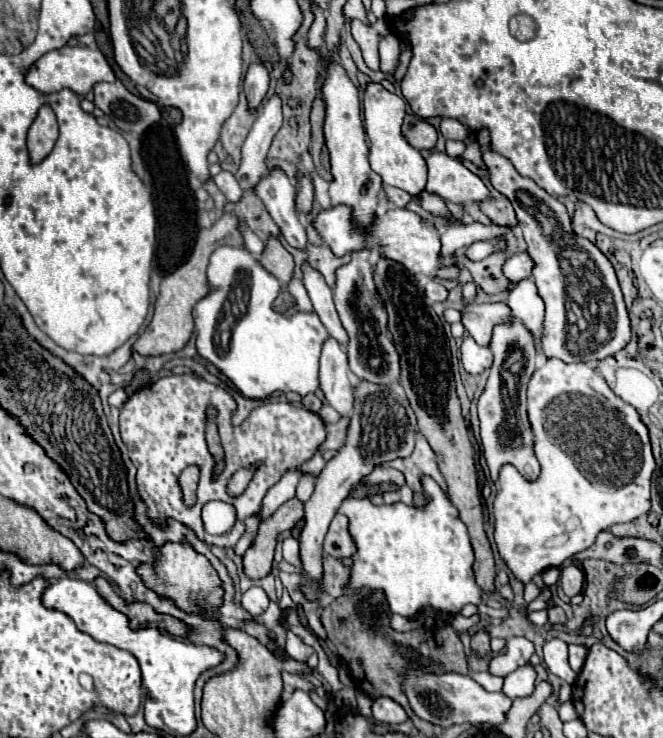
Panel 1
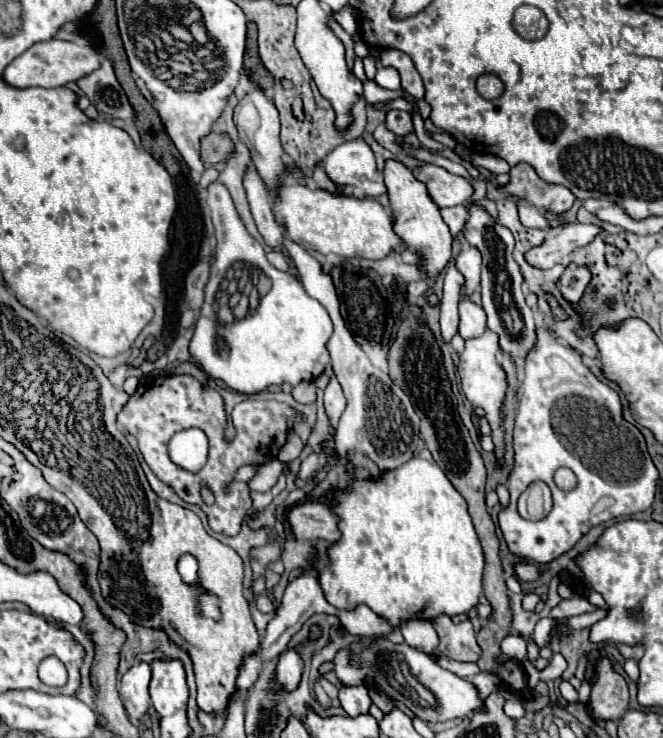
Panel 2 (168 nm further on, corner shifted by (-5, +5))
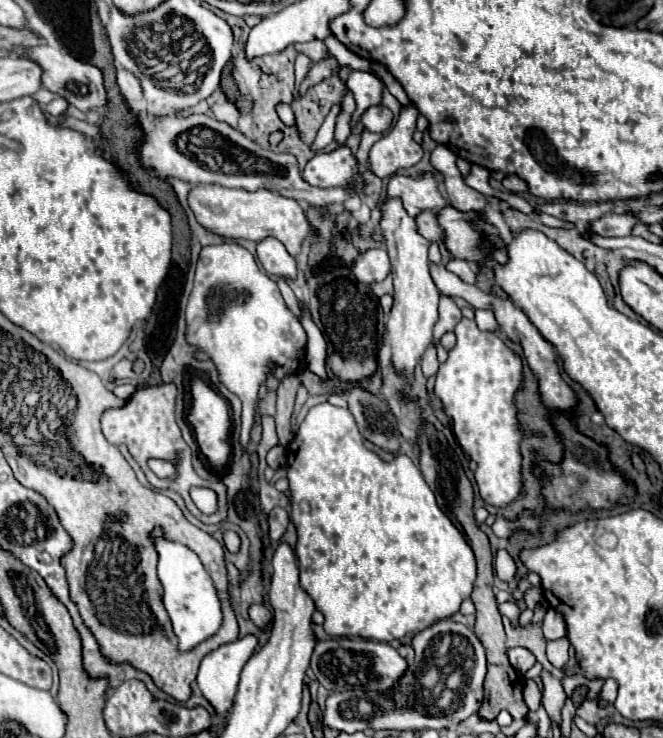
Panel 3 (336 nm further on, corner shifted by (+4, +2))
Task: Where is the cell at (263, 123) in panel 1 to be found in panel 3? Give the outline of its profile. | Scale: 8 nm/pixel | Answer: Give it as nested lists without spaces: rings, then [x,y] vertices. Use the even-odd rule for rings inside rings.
[[[262,240],[258,244],[258,260],[270,276],[280,276],[286,280],[296,278],[296,260],[278,240]]]

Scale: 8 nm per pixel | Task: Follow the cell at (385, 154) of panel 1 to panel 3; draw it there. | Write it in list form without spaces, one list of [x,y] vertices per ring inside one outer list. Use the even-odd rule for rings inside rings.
[[[386,200],[382,206],[382,234],[386,238],[386,250],[392,262],[392,278],[394,278],[394,306],[390,310],[386,322],[384,338],[390,344],[390,362],[396,374],[404,378],[412,378],[416,364],[420,362],[426,348],[432,344],[432,328],[438,320],[438,300],[436,286],[428,276],[428,246],[430,242],[416,232],[416,222],[408,216],[400,204],[400,200]]]

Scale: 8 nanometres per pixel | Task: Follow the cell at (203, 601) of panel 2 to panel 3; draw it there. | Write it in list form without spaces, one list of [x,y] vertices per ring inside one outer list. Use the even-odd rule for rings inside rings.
[[[158,526],[150,532],[150,538],[158,554],[156,568],[158,568],[158,580],[164,588],[162,602],[172,620],[172,628],[178,638],[178,650],[188,652],[196,644],[204,642],[206,638],[218,632],[222,624],[222,604],[220,604],[220,598],[218,598],[218,592],[210,574],[204,570],[200,558],[188,546],[164,538],[164,532]]]

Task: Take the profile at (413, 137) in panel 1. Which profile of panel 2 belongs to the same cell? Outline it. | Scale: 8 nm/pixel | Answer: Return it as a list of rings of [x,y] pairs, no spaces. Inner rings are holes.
[[[387,111],[387,127],[399,135],[399,137],[405,137],[409,133],[413,133],[413,121],[411,121],[411,115],[407,111]]]

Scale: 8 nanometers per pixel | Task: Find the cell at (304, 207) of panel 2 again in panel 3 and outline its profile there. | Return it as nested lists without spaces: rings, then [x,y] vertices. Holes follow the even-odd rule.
[[[200,184],[188,192],[188,206],[194,212],[200,226],[224,236],[224,238],[244,238],[252,242],[262,242],[264,238],[280,240],[292,256],[300,254],[302,244],[310,236],[312,228],[298,206],[296,200],[276,196],[276,192],[244,192],[238,188],[224,188],[218,184]]]

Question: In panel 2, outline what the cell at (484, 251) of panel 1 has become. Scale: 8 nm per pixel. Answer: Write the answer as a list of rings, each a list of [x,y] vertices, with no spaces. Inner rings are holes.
[[[469,247],[465,251],[461,251],[457,257],[457,269],[465,275],[467,283],[465,283],[465,289],[467,289],[467,295],[473,293],[473,289],[477,287],[479,283],[479,271],[481,271],[481,253],[477,247]]]

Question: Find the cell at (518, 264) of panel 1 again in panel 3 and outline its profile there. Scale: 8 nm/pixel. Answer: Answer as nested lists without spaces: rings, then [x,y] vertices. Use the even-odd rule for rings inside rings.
[[[608,212],[606,216],[594,220],[590,228],[600,236],[630,236],[638,218],[632,212]]]

